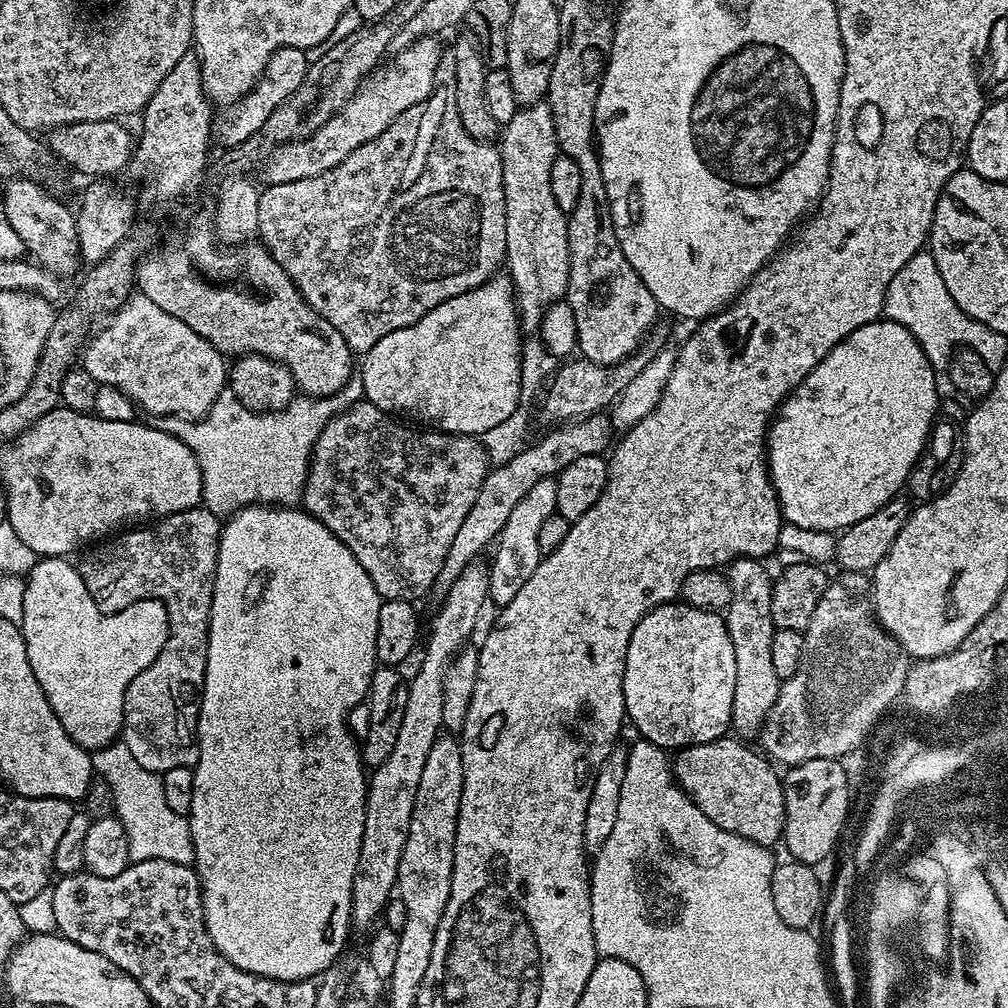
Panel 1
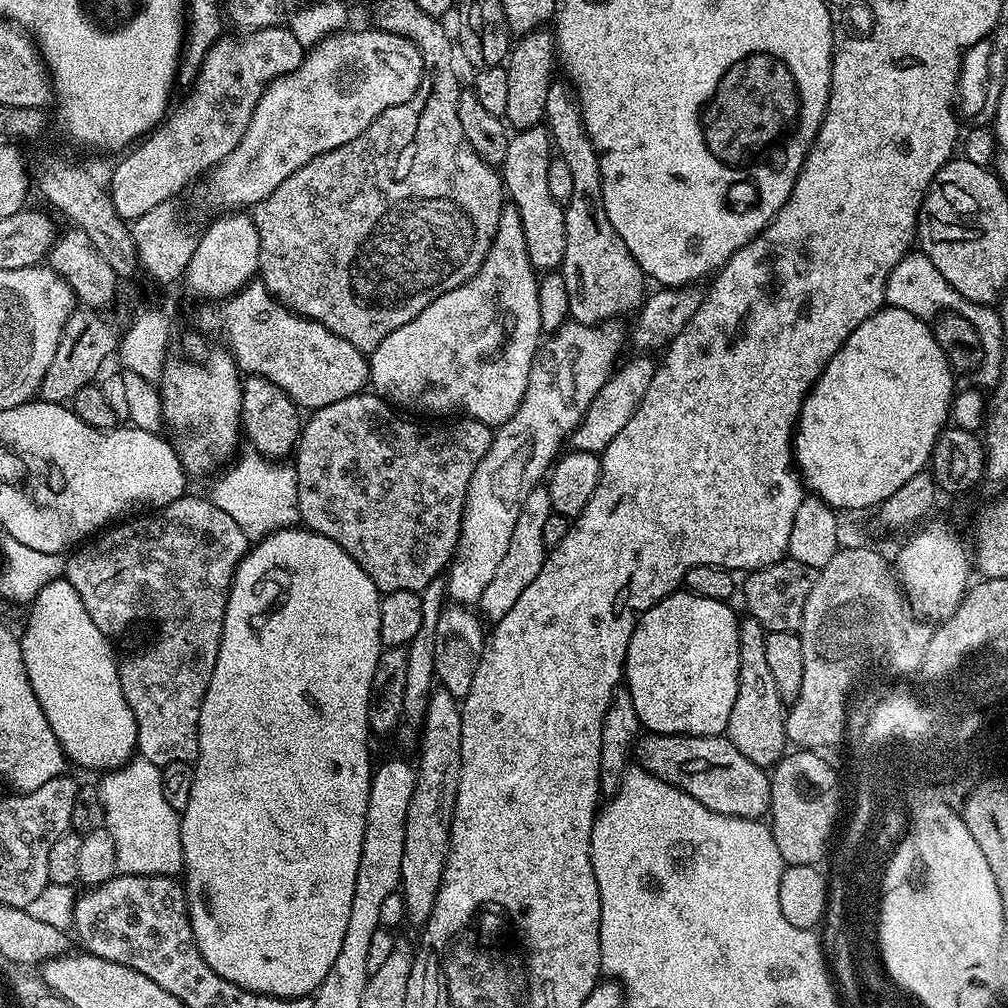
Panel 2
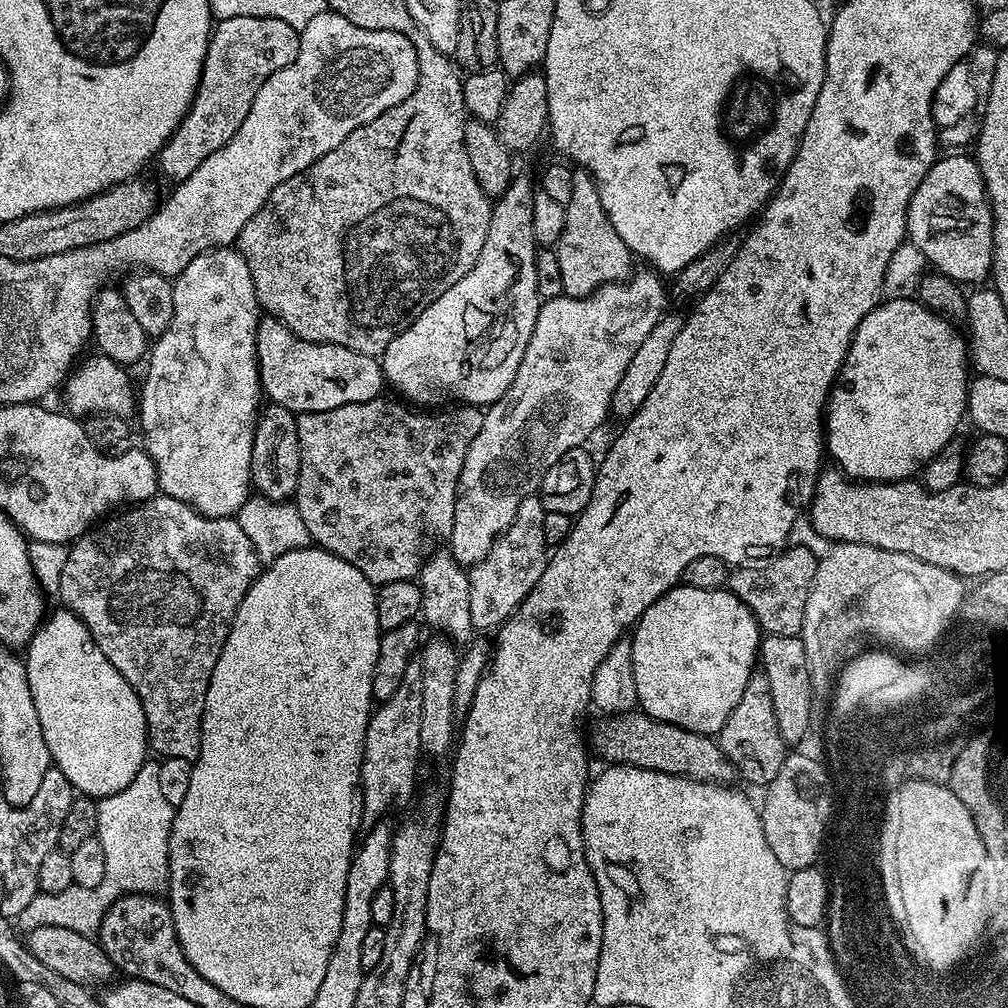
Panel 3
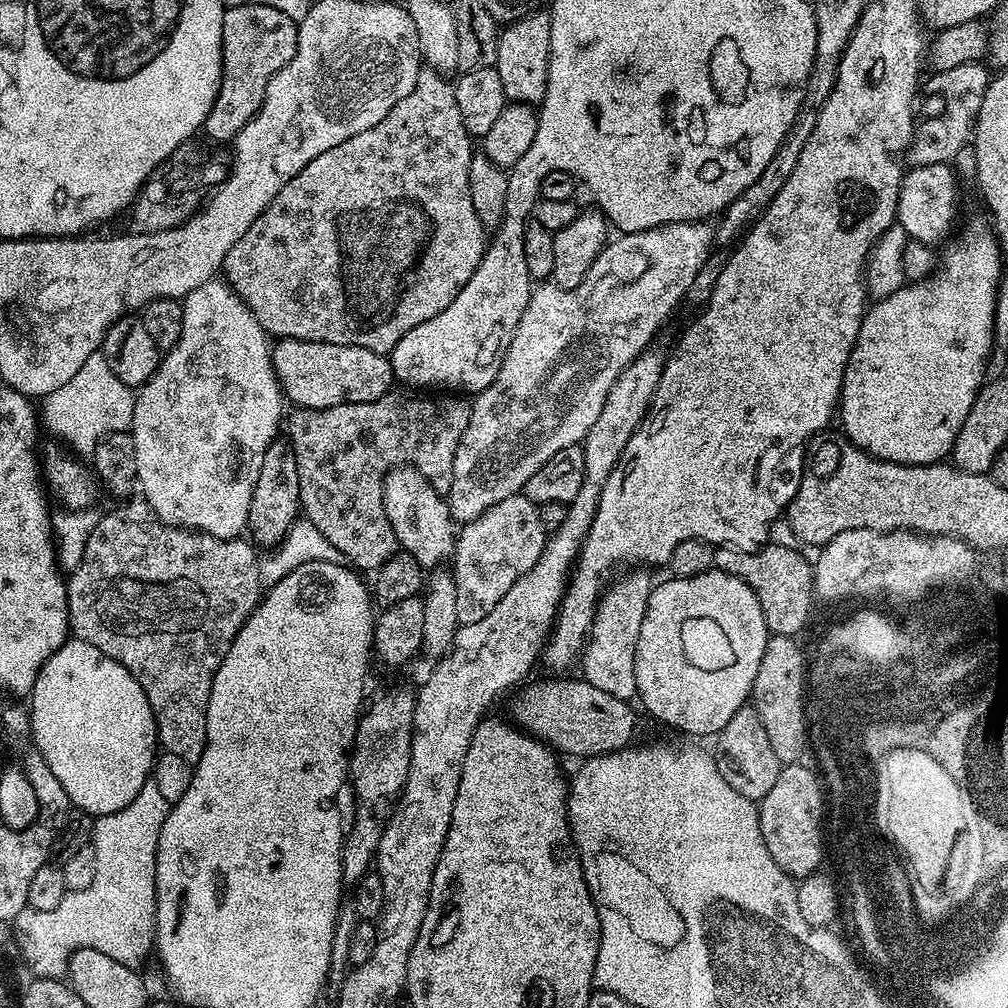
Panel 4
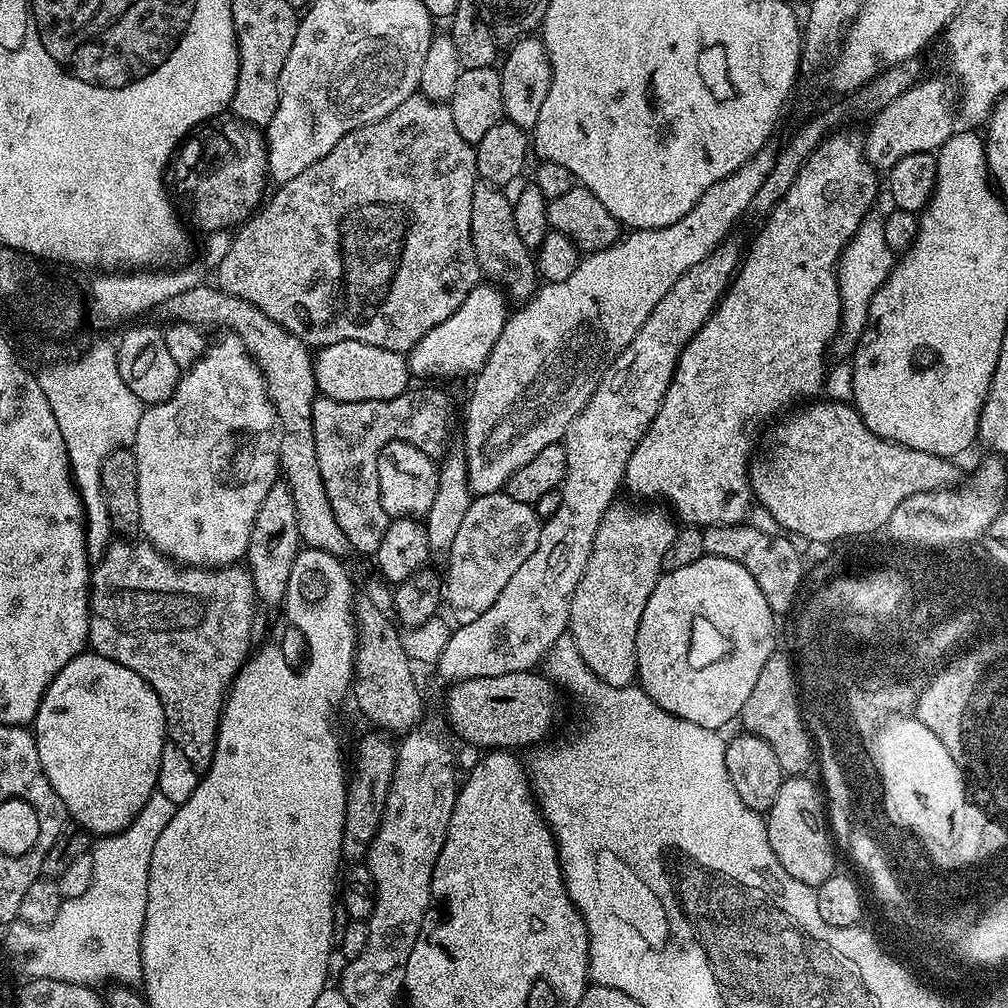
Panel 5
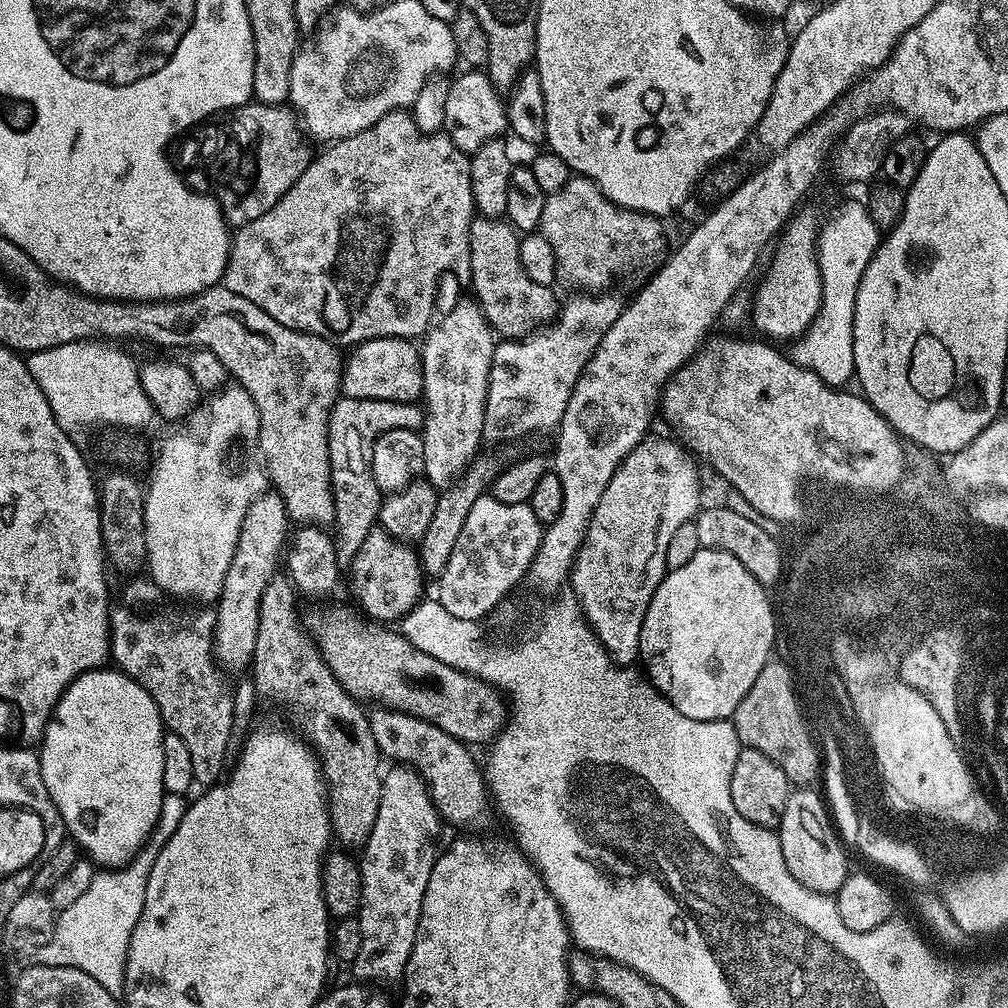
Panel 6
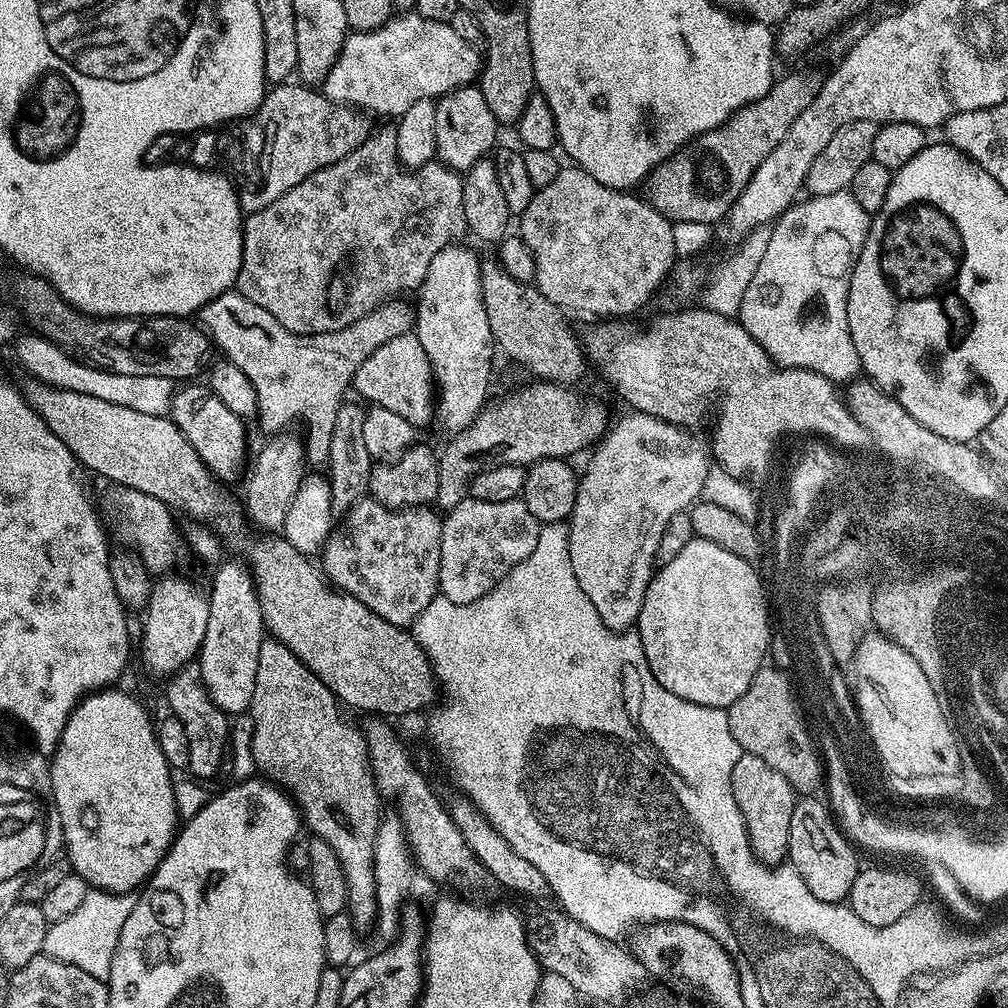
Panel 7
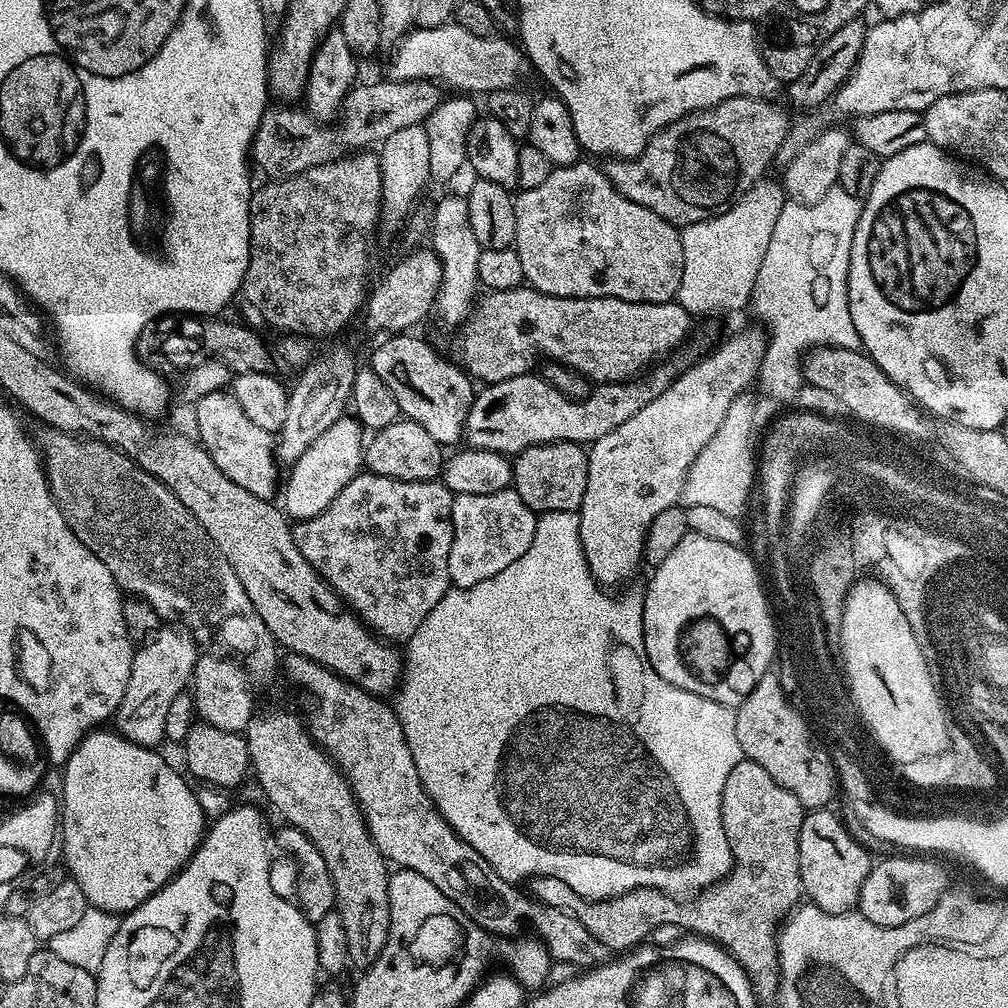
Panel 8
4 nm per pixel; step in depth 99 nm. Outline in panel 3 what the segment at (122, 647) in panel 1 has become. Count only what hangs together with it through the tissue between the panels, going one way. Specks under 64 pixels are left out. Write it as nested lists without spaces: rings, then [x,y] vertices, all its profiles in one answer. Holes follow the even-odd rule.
[[[67,610],[60,611],[54,613],[53,616],[51,613],[36,633],[33,634],[31,642],[26,645],[26,653],[28,652],[28,656],[26,655],[28,685],[30,686],[30,694],[34,698],[34,710],[38,710],[38,722],[42,722],[42,738],[46,738],[46,746],[52,755],[54,767],[62,770],[62,774],[66,774],[66,778],[79,795],[99,798],[110,794],[118,794],[122,790],[126,790],[126,786],[130,786],[130,782],[134,782],[138,770],[149,759],[150,749],[148,746],[146,714],[142,710],[142,702],[136,691],[130,686],[130,682],[126,682],[126,678],[122,678],[122,674],[109,662],[106,654],[102,654],[102,650],[98,650],[98,642],[94,642],[94,638],[86,625],[74,613]]]

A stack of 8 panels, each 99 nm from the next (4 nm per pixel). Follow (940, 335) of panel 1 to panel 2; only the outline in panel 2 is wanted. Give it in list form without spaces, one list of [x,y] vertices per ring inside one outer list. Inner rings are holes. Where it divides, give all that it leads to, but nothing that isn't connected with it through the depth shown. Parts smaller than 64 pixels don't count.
[[[909,251],[908,255],[900,259],[898,266],[894,266],[886,282],[884,299],[887,307],[906,310],[920,320],[931,321],[946,312],[960,312],[962,318],[966,318],[966,322],[970,322],[978,330],[978,338],[982,338],[984,363],[978,369],[979,375],[999,377],[1002,362],[1002,326],[997,309],[986,304],[975,304],[974,301],[961,297],[947,284],[946,278],[922,251]]]

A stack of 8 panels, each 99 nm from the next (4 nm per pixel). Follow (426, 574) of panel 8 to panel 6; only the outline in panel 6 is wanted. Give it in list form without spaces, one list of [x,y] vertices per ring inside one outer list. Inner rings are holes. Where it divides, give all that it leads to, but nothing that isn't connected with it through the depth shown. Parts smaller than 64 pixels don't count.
[[[373,530],[368,535],[364,545],[350,561],[350,568],[356,598],[364,606],[363,611],[373,616],[369,616],[373,621],[399,622],[425,595],[426,577],[424,567],[420,565],[419,551],[411,543],[395,540],[382,530]]]

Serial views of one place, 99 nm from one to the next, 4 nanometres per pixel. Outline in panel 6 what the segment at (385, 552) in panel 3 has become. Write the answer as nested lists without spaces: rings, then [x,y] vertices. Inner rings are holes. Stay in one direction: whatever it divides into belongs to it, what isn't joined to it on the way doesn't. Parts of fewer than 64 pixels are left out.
[[[349,396],[337,399],[328,423],[330,474],[336,523],[334,539],[341,561],[350,562],[377,527],[380,519],[382,493],[372,477],[372,447],[386,430],[405,428],[420,430],[424,426],[425,409],[416,402],[389,400],[355,400]]]

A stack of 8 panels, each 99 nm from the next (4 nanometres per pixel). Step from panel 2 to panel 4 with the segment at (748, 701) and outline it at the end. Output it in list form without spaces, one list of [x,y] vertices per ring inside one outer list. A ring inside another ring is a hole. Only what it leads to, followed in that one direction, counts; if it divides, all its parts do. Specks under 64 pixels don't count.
[[[745,706],[737,710],[734,718],[730,718],[730,722],[726,722],[726,726],[722,726],[722,730],[716,733],[714,743],[718,774],[722,774],[722,778],[726,778],[726,782],[730,782],[734,790],[738,790],[738,794],[753,802],[758,802],[766,794],[770,794],[774,782],[778,782],[782,765],[778,754],[774,754],[770,746],[770,737],[762,727],[762,718],[758,718],[755,708]]]

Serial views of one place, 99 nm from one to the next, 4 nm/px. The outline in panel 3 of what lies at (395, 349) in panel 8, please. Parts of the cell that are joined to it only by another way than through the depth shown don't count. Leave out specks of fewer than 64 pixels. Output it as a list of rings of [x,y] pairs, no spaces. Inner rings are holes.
[[[270,315],[261,319],[256,331],[256,357],[260,360],[260,387],[269,401],[297,414],[334,410],[354,402],[370,402],[381,395],[386,388],[381,361],[374,356],[358,354],[333,344],[319,344],[298,338],[280,320]]]

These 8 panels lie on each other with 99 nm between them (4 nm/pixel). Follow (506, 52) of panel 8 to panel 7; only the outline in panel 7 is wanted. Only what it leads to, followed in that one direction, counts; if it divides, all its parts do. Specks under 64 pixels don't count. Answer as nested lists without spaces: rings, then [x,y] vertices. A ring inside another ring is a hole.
[[[408,10],[393,15],[378,30],[349,31],[322,91],[336,104],[350,104],[377,117],[398,118],[414,102],[436,100],[456,88],[469,87],[482,67],[481,53],[476,51],[477,45],[454,34],[451,23],[430,22]]]

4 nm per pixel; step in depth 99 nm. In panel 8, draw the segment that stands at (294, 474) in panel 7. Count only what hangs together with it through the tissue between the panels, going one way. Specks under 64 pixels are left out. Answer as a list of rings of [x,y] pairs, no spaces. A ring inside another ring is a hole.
[[[332,348],[325,356],[317,355],[299,373],[296,385],[291,385],[288,394],[288,406],[286,408],[286,422],[282,422],[276,440],[276,458],[281,465],[291,466],[296,459],[322,434],[322,430],[330,430],[334,422],[345,415],[352,398],[352,387],[358,361],[356,356],[348,348]]]

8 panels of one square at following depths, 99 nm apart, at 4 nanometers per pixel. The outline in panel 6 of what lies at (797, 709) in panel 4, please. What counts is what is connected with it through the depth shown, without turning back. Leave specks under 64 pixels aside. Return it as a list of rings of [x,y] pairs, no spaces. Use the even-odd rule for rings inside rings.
[[[772,658],[764,665],[758,678],[754,678],[754,686],[746,690],[746,698],[738,702],[738,710],[730,719],[743,747],[762,750],[770,762],[782,766],[782,774],[786,774],[789,785],[808,786],[815,776],[817,779],[821,775],[822,753],[820,748],[812,752],[817,745],[816,740],[808,744],[814,732],[812,728],[804,732],[810,724],[807,720],[800,724],[804,716],[796,716],[798,703],[791,670],[781,659]]]

